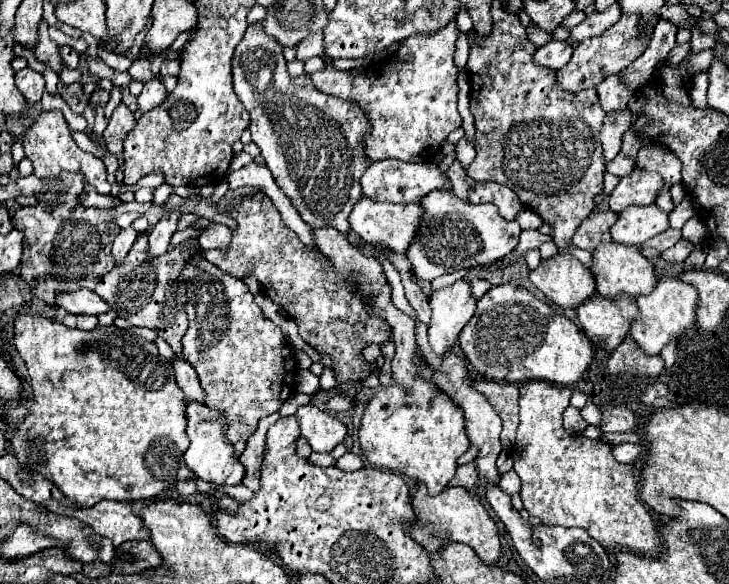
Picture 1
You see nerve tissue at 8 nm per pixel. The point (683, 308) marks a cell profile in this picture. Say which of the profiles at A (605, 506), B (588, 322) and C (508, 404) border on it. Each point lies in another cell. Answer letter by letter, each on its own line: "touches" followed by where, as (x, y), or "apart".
A: apart
B: touches (637, 315)
C: apart

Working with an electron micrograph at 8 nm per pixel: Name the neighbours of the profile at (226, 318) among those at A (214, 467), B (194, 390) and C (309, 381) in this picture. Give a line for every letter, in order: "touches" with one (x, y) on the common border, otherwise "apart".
A: touches (225, 420)
B: touches (197, 376)
C: touches (294, 379)

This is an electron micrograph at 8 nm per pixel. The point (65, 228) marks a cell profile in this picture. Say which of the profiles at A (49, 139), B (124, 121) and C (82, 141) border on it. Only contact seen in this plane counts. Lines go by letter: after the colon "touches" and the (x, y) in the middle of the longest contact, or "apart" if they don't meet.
A: touches (69, 172)
B: touches (116, 158)
C: touches (98, 146)

